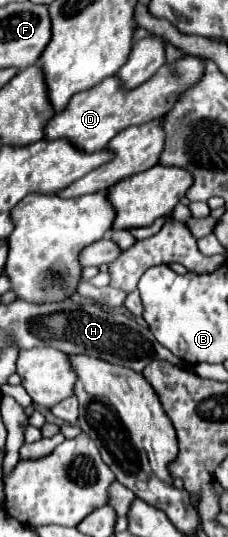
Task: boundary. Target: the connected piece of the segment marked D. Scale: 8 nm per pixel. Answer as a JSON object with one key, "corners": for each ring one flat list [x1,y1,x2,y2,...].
{"corners":[[183,56,173,64,161,66,151,80,147,80,137,88,121,88,123,82,117,76,105,78,89,92,73,96,67,108,49,120,45,128,45,138,47,140,69,138,69,142,73,142,77,148,85,152,101,150,121,130,165,116,177,104,181,94,193,88,203,78,203,72,205,72,205,60,201,60,199,56]]}

